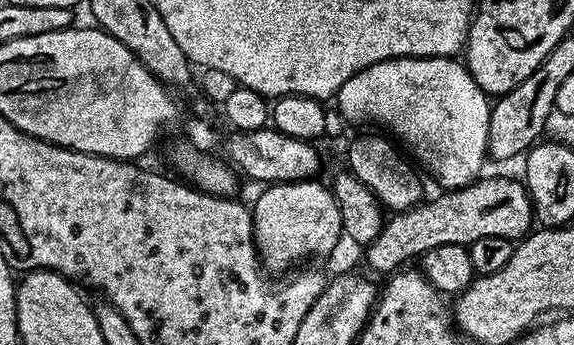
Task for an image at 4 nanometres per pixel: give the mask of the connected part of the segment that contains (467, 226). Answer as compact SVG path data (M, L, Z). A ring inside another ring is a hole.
M479 177L477 182L458 190L439 193L439 198L423 200L410 210L401 210L383 225L376 240L365 247L366 262L381 276L389 276L409 258L421 259L426 251L440 244L469 247L480 236L504 236L511 240L525 239L535 225L534 206L525 185L514 178ZM531 225L531 226L530 226ZM402 262L402 263L401 263Z

